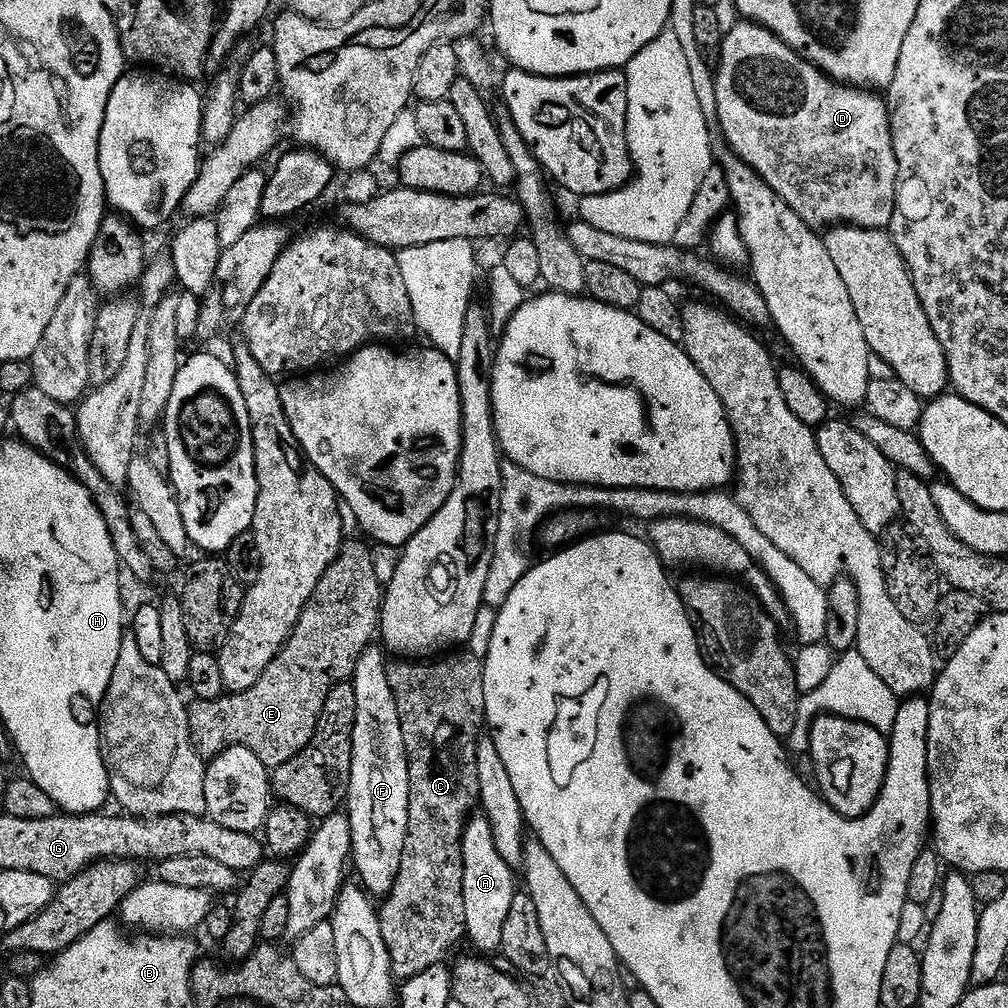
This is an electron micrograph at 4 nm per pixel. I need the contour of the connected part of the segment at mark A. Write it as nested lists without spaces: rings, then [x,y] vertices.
[[[476,814],[465,823],[464,833],[460,839],[462,850],[462,898],[466,902],[466,940],[472,943],[477,953],[496,954],[502,946],[502,926],[506,926],[506,918],[510,915],[510,902],[514,902],[518,885],[513,868],[498,854],[498,846],[494,846],[494,834],[487,815]]]

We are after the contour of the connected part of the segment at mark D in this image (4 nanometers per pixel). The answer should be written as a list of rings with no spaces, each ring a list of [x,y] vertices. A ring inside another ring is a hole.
[[[738,22],[724,34],[724,40],[720,44],[718,53],[720,65],[715,65],[716,77],[716,105],[718,106],[718,129],[722,134],[723,143],[727,144],[747,168],[752,169],[760,181],[768,187],[806,226],[817,230],[827,230],[833,226],[855,226],[858,228],[878,228],[888,230],[892,227],[894,218],[894,206],[896,205],[896,184],[898,182],[898,158],[894,158],[894,142],[892,141],[892,127],[888,117],[888,105],[883,99],[880,100],[875,91],[863,88],[853,88],[846,84],[839,84],[837,80],[831,80],[825,76],[819,68],[815,68],[809,60],[804,60],[782,38],[774,35],[769,28],[763,28],[761,24],[751,22]]]

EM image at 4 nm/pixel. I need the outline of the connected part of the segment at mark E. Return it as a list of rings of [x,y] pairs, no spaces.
[[[345,539],[339,558],[322,574],[322,582],[318,582],[310,602],[306,602],[287,644],[250,690],[225,694],[218,700],[196,700],[194,706],[188,708],[188,729],[199,756],[211,758],[228,748],[242,746],[254,750],[268,769],[275,770],[308,747],[316,733],[322,706],[326,706],[326,698],[330,698],[330,690],[353,679],[356,663],[380,631],[386,588],[374,574],[373,549],[360,540]]]

